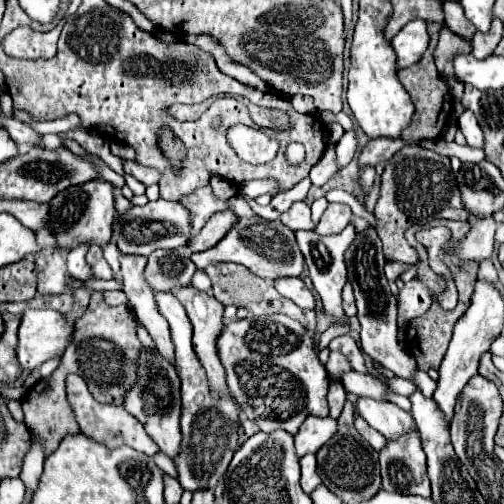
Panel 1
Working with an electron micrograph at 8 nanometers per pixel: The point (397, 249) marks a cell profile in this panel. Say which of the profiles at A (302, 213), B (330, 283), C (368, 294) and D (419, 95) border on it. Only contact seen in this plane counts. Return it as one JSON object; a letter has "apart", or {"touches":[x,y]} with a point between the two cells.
{"A":"apart","B":"apart","C":{"touches":[381,242]},"D":{"touches":[411,145]}}

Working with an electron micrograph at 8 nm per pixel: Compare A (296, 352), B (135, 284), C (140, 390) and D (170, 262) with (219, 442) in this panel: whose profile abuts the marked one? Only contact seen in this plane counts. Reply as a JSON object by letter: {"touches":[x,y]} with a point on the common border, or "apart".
{"A":{"touches":[238,406]},"B":{"touches":[168,326]},"C":{"touches":[180,410]},"D":{"touches":[163,291]}}

